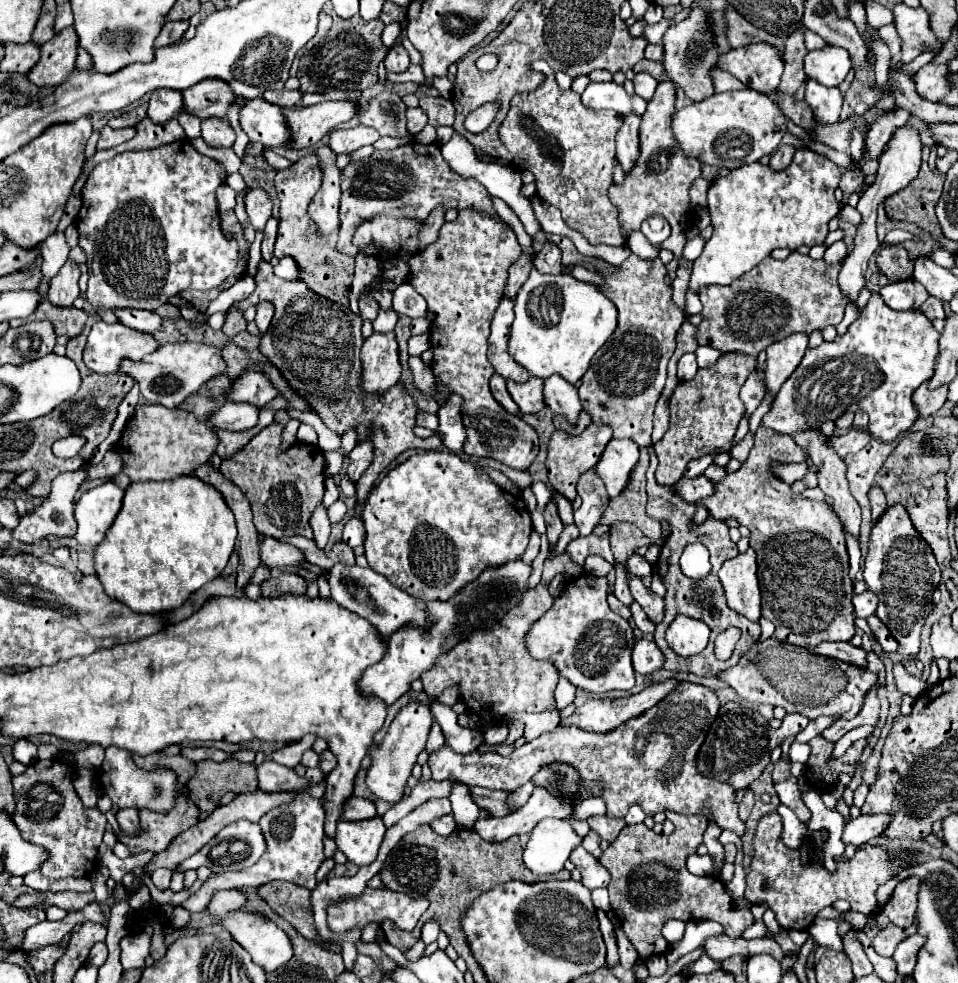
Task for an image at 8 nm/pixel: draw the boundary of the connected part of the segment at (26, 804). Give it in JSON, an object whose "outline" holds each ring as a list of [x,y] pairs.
{"outline":[[[58,758],[36,760],[36,764],[30,764],[26,772],[12,776],[16,798],[14,824],[24,840],[48,848],[50,858],[40,868],[40,872],[48,878],[84,878],[98,868],[96,854],[106,830],[106,816],[98,808],[82,806],[72,780],[74,766]]]}

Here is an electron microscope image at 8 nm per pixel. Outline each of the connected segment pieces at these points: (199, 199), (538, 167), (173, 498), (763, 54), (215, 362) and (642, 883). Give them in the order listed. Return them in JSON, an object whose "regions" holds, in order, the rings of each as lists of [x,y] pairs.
{"regions":[[[[188,140],[146,152],[124,152],[100,162],[88,176],[82,192],[84,206],[78,214],[80,248],[88,256],[86,264],[90,274],[86,300],[92,308],[138,308],[152,312],[182,290],[212,290],[232,276],[238,266],[238,244],[222,232],[216,202],[216,188],[224,184],[224,180],[224,166],[198,154]]],[[[555,76],[545,77],[540,87],[536,88],[536,92],[522,92],[510,100],[508,116],[500,124],[500,140],[512,154],[512,164],[516,164],[520,170],[530,170],[536,176],[536,194],[544,202],[556,206],[570,228],[580,232],[592,246],[624,246],[626,240],[624,232],[620,232],[616,206],[608,200],[608,188],[612,186],[612,172],[616,166],[614,136],[620,130],[622,116],[612,110],[586,108],[582,104],[581,96],[574,90],[560,90]]],[[[180,476],[176,480],[170,480],[170,482],[132,482],[128,488],[126,488],[126,494],[124,494],[124,504],[122,504],[122,510],[120,514],[116,516],[114,524],[110,526],[110,530],[106,532],[104,540],[100,546],[94,548],[92,556],[94,556],[94,570],[96,570],[96,576],[100,578],[100,582],[104,584],[104,590],[110,598],[126,604],[130,610],[138,612],[138,614],[160,614],[160,612],[170,612],[174,608],[180,608],[192,592],[196,592],[200,586],[204,586],[206,582],[214,580],[220,576],[220,572],[224,570],[224,566],[228,564],[228,558],[234,550],[234,542],[236,542],[236,524],[234,524],[234,516],[230,512],[230,508],[226,506],[224,498],[220,496],[220,492],[214,488],[214,486],[206,486],[202,480],[198,480],[196,476]]],[[[750,44],[722,54],[720,68],[736,76],[748,88],[768,94],[780,84],[784,60],[782,54],[768,44]]],[[[182,342],[182,344],[166,344],[158,348],[156,352],[144,356],[140,362],[122,360],[120,362],[120,374],[128,374],[138,382],[142,396],[150,404],[162,404],[166,408],[176,408],[180,402],[184,402],[190,394],[198,392],[202,384],[206,384],[210,378],[222,374],[226,370],[226,362],[222,354],[208,346],[208,344],[194,344],[194,342]]],[[[669,810],[665,814],[676,829],[676,834],[668,838],[654,834],[644,824],[622,828],[616,840],[616,878],[612,878],[608,886],[612,910],[642,960],[668,950],[668,942],[660,930],[672,918],[682,922],[716,920],[732,938],[740,938],[754,922],[748,908],[740,910],[732,904],[726,886],[716,876],[694,876],[686,870],[686,856],[694,854],[703,843],[708,820],[704,816],[680,815]]]]}

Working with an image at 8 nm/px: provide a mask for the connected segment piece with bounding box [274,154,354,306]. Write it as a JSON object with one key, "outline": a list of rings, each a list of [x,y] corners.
{"outline":[[[314,154],[300,158],[290,168],[280,170],[274,182],[280,198],[280,226],[278,226],[274,256],[278,260],[284,256],[292,256],[296,266],[300,268],[298,280],[306,282],[308,288],[312,288],[312,292],[342,306],[348,306],[350,286],[354,278],[354,258],[336,252],[336,236],[316,236],[316,224],[312,224],[308,216],[308,204],[312,202],[314,194],[320,190],[322,184],[318,158]]]}

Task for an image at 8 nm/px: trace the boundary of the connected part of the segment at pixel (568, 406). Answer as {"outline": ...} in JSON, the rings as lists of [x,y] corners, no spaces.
{"outline":[[[558,374],[550,376],[548,380],[544,380],[544,400],[552,414],[564,416],[568,424],[576,426],[582,406],[578,400],[578,392],[572,384],[562,380]]]}

